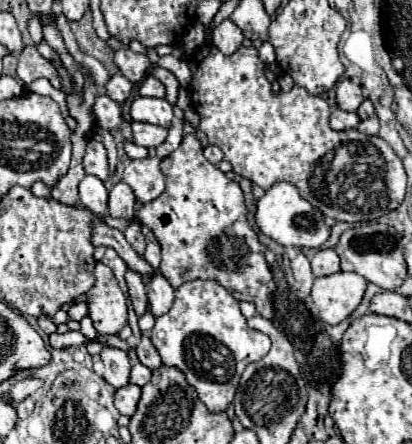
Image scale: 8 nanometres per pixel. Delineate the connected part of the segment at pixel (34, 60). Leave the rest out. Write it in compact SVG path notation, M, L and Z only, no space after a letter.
M25 46L23 52L19 54L19 66L17 66L17 76L25 82L25 84L31 84L33 80L37 78L49 78L51 84L55 88L61 88L61 76L57 72L57 68L47 62L37 50L35 46Z

